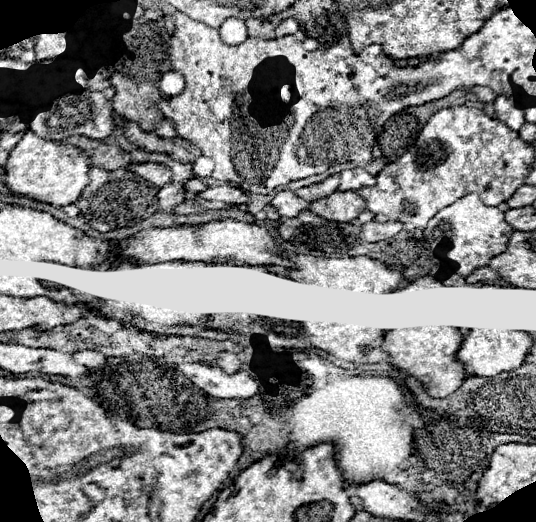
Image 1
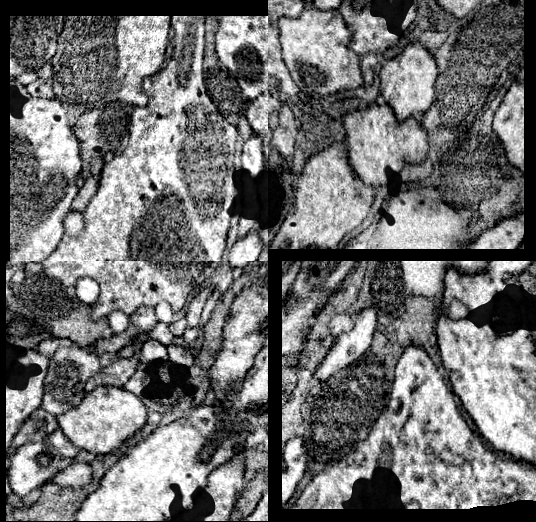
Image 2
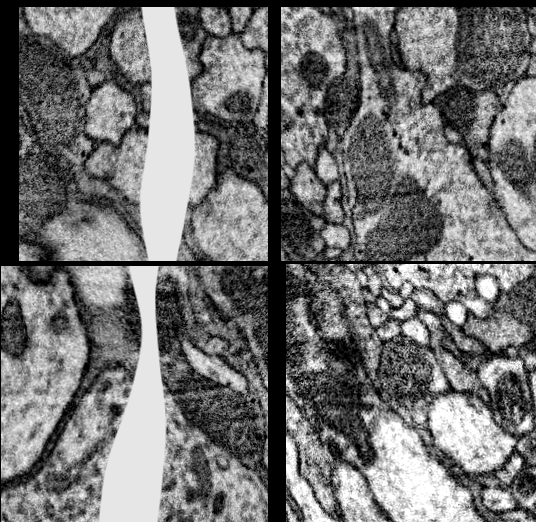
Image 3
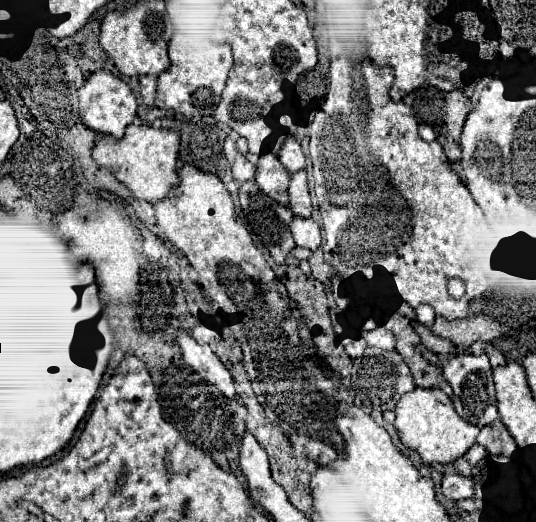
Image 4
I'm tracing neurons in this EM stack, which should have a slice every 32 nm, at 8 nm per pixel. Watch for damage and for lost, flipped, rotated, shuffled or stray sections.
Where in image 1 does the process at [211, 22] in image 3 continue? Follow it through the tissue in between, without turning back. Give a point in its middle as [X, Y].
[525, 220]

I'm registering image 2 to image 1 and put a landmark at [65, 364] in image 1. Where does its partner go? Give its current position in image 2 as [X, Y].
[287, 477]

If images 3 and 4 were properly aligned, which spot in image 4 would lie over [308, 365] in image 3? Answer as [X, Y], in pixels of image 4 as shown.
[282, 379]

